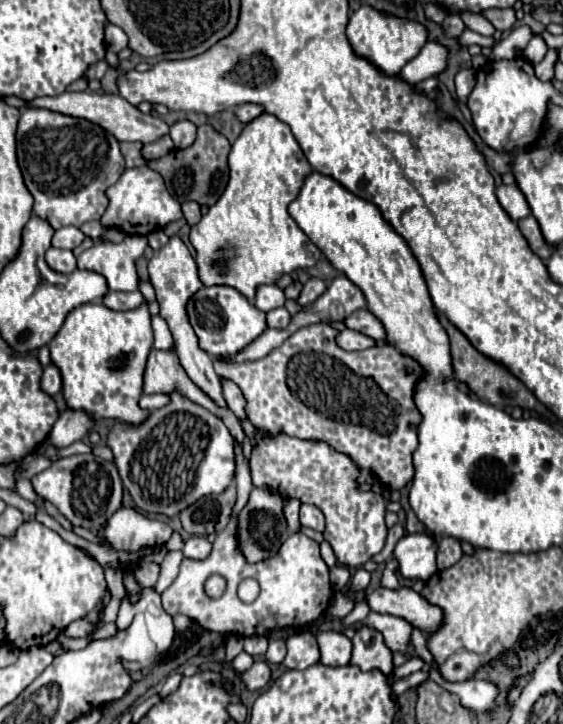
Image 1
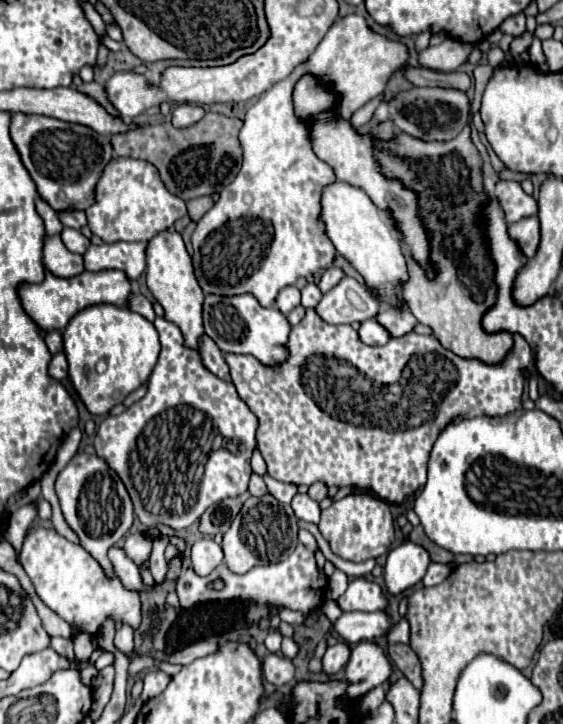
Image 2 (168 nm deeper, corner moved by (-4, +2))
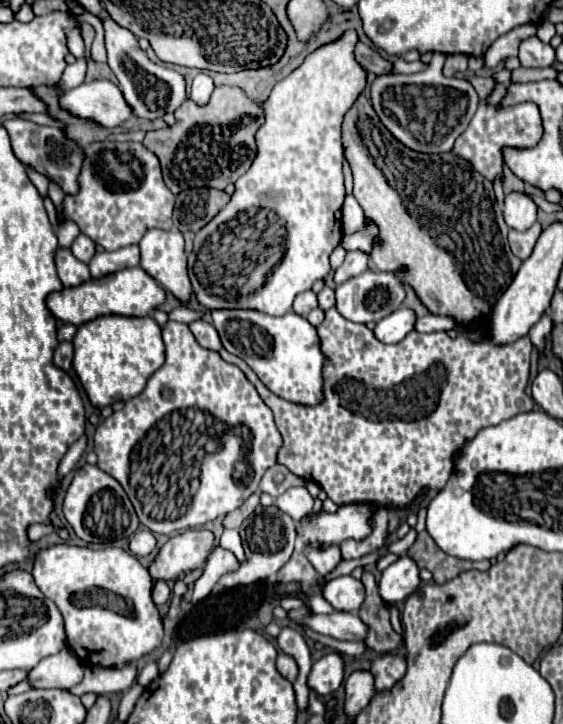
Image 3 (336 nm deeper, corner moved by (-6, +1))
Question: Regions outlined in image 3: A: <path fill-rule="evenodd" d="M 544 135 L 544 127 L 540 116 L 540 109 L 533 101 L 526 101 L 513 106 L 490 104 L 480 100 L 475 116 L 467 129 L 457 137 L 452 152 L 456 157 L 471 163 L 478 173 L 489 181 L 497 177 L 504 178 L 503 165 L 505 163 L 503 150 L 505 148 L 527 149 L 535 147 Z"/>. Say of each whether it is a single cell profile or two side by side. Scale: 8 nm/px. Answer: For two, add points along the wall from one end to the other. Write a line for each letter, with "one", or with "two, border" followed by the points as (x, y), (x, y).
A: one

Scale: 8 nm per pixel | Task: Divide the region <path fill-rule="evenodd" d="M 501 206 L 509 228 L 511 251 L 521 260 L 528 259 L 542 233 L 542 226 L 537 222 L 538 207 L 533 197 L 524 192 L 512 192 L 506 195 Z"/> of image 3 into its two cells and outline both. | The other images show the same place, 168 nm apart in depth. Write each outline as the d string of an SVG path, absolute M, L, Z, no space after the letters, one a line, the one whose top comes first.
M524 192L509 193L501 206L504 221L509 229L526 231L537 222L538 207L533 197Z
M536 222L526 231L517 231L516 229L508 230L508 243L511 251L521 260L528 259L531 256L537 240L541 236L542 226Z

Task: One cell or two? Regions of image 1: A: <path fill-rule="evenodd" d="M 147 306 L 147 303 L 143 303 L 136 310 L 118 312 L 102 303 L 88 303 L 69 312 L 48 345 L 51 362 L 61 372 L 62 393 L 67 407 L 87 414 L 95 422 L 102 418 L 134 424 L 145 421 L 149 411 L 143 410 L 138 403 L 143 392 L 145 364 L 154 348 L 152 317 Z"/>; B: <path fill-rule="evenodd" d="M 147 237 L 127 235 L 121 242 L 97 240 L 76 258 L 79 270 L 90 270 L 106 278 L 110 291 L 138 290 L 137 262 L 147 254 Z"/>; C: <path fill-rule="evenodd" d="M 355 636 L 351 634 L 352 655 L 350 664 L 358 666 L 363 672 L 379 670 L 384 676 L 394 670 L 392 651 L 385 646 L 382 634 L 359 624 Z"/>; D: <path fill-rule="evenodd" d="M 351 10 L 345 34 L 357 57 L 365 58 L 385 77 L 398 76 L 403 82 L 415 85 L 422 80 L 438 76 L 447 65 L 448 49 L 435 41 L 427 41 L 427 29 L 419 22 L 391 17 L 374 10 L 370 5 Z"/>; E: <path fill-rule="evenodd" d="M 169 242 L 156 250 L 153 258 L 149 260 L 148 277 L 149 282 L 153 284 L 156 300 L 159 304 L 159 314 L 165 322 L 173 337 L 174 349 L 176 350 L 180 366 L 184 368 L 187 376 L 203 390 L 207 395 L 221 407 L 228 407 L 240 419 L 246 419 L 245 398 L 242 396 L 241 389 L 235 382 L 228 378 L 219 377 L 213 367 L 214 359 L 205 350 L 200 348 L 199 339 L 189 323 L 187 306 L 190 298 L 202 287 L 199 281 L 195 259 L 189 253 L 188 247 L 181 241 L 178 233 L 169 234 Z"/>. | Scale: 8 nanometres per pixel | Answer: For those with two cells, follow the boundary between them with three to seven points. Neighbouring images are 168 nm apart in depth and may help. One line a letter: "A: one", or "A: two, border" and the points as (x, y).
A: one
B: one
C: one
D: two, border (428, 41), (412, 58), (396, 75)
E: two, border (220, 377), (221, 396), (226, 406)

